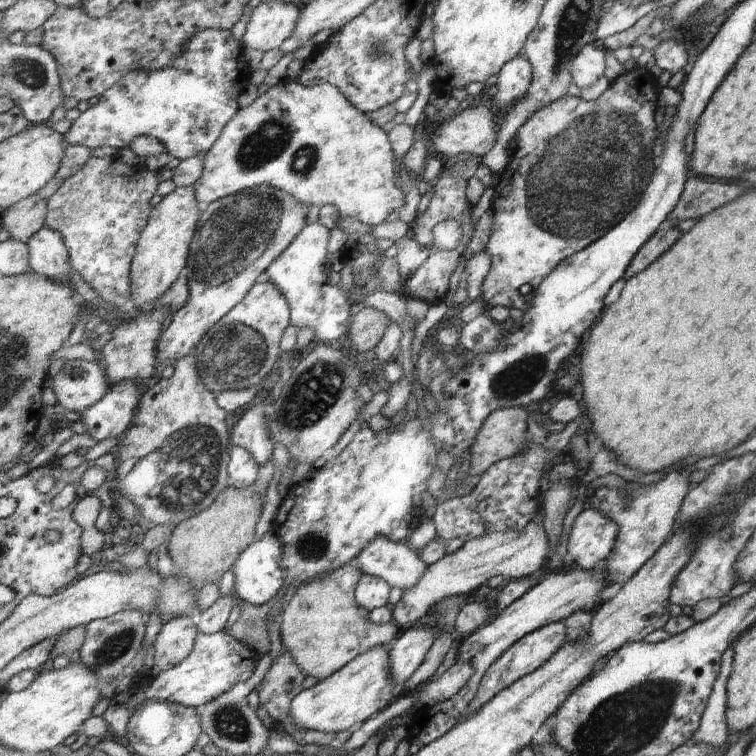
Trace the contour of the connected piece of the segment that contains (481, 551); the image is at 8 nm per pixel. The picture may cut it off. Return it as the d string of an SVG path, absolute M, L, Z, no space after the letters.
M540 509L535 520L523 530L497 532L481 538L467 541L458 551L446 555L440 562L429 565L424 577L417 586L403 592L393 609L394 620L399 628L405 629L421 622L436 605L445 599L475 592L481 585L486 585L489 578L503 576L517 580L527 579L546 566L553 554L550 540L544 527L544 510Z

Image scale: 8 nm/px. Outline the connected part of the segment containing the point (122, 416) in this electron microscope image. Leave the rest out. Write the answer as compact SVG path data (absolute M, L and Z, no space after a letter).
M129 380L112 385L110 392L81 414L85 433L97 442L121 438L132 426L145 390L151 383Z

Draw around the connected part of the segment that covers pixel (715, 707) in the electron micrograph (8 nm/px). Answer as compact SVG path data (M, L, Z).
M727 647L722 652L722 670L714 682L714 690L709 697L706 710L703 711L702 720L687 744L705 743L714 746L718 751L725 742L728 730L724 717L726 703L726 682L731 670L733 651Z

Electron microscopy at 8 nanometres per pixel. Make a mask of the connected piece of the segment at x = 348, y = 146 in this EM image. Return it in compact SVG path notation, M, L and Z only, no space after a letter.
M288 77L277 86L271 87L268 91L263 92L263 95L255 100L250 106L246 108L241 108L239 114L235 116L234 120L231 120L231 123L227 124L226 128L222 130L222 136L214 144L214 148L211 148L211 151L204 157L204 170L199 178L198 182L195 182L195 185L192 187L195 190L196 196L198 197L199 204L206 204L207 206L211 205L214 201L222 200L227 198L227 196L232 196L239 192L245 192L249 188L255 188L257 186L275 186L279 190L285 190L287 194L291 194L297 202L305 204L307 210L310 211L313 206L321 208L325 205L332 205L335 207L340 217L343 218L357 218L359 222L367 224L372 228L383 224L390 219L392 219L396 212L399 211L399 208L405 204L406 193L401 190L403 182L395 170L395 154L393 154L393 144L389 142L389 136L387 132L373 124L366 114L363 114L359 108L355 108L339 88L335 88L333 84L321 84L313 87L306 87L303 84L298 83L297 81L292 82Z

